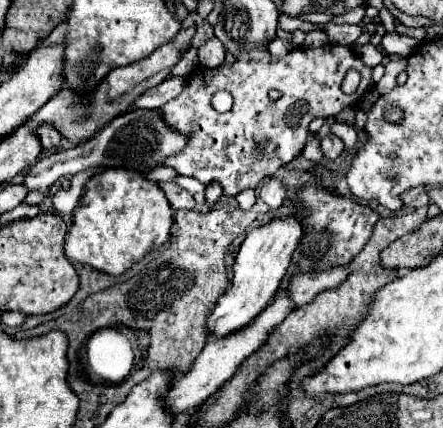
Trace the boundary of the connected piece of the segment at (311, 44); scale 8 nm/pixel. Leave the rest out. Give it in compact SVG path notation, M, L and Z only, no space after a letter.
M309 31L309 33L305 33L305 41L303 41L301 47L315 49L315 47L323 47L327 41L329 39L327 39L327 35L323 31Z

